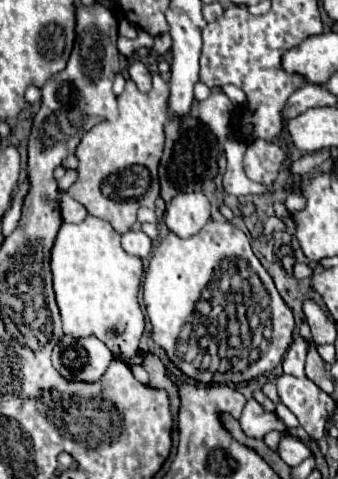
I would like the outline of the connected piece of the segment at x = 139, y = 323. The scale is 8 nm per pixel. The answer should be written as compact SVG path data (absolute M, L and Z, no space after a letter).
M87 216L79 224L63 224L51 248L51 272L65 334L95 336L111 352L127 358L127 364L141 364L137 348L145 330L139 306L143 262L121 248L121 234L97 216Z

